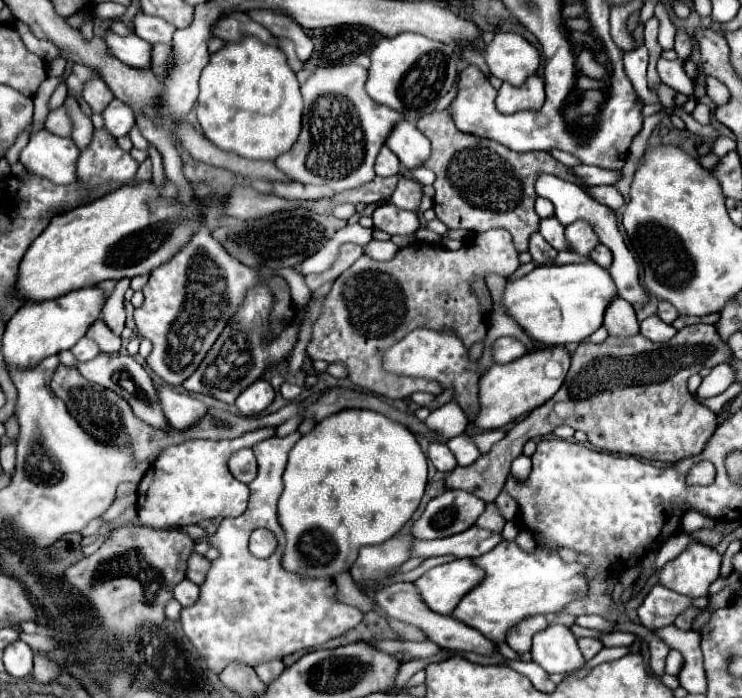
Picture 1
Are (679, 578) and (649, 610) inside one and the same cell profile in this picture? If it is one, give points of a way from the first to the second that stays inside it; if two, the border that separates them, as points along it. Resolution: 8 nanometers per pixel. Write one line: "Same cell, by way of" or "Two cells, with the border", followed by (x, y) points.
Two cells, with the border (659, 582), (664, 587), (690, 599), (710, 597)

